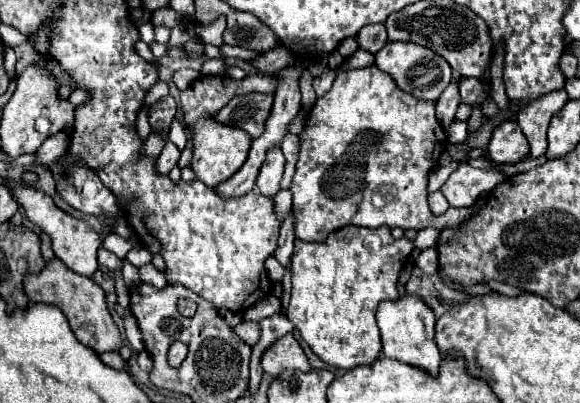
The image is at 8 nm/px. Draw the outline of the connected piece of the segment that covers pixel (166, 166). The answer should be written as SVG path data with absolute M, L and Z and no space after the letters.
M167 141L165 147L163 147L163 151L161 151L161 155L159 155L159 159L157 159L159 171L169 173L173 169L173 165L177 165L179 157L181 157L181 151L177 149L177 145L171 143L171 141Z

